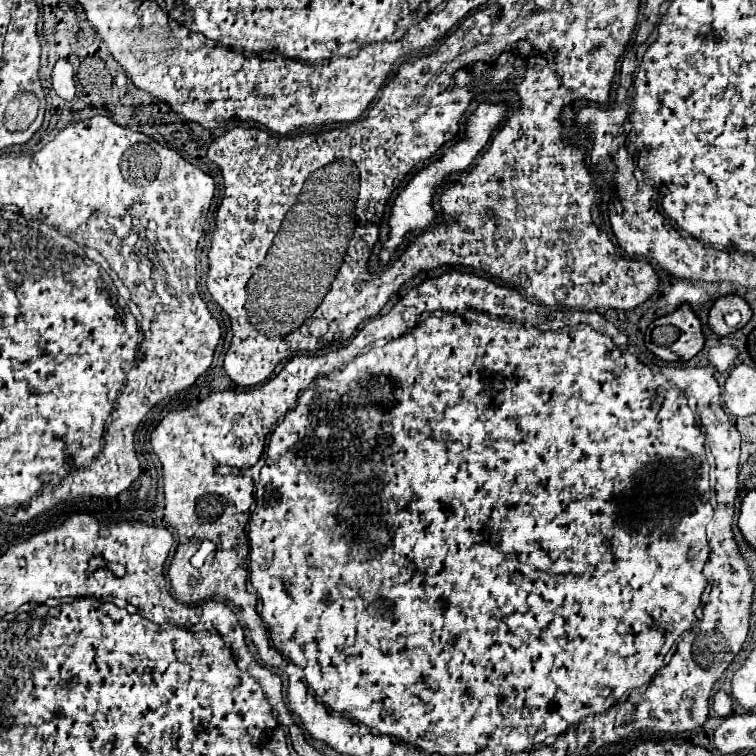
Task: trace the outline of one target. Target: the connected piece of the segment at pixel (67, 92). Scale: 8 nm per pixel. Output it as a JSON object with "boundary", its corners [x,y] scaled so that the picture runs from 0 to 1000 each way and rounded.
{"boundary":[[[79,78],[74,81],[69,91],[69,115],[77,123],[77,128],[93,134],[101,123],[101,110],[98,110],[98,91],[90,81]]]}

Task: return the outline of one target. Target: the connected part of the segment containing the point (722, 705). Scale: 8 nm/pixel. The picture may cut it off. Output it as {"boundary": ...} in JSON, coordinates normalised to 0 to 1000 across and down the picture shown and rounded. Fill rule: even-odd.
{"boundary":[[[950,914],[944,919],[944,940],[952,946],[952,948],[963,948],[968,943],[968,925],[958,917],[958,914]]]}

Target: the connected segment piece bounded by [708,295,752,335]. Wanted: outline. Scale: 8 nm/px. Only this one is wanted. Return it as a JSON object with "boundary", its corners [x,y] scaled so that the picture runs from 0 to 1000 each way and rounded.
{"boundary":[[[979,390],[952,393],[952,396],[947,396],[947,401],[942,403],[939,419],[937,419],[937,427],[939,427],[939,433],[942,433],[942,438],[944,438],[947,443],[966,443],[968,438],[976,435],[976,433],[963,433],[963,430],[958,427],[958,417],[966,414],[966,411],[979,411],[979,414],[981,414],[981,425],[979,425],[976,433],[984,433],[984,430],[992,425],[992,419],[995,419],[995,411],[992,411],[989,401],[987,401]]]}

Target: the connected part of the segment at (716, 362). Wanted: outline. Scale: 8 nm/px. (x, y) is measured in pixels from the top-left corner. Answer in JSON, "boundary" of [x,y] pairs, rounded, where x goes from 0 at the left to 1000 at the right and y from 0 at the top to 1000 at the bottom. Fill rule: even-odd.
{"boundary":[[[950,456],[950,459],[942,459],[937,464],[937,478],[952,493],[960,493],[976,478],[976,470],[979,470],[979,464],[974,459],[968,459],[968,456]]]}

